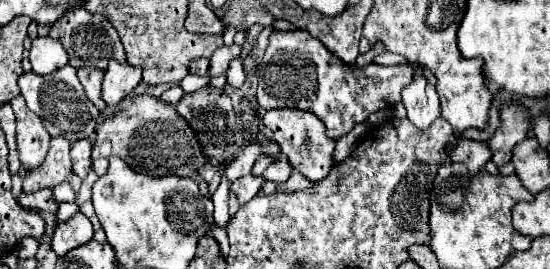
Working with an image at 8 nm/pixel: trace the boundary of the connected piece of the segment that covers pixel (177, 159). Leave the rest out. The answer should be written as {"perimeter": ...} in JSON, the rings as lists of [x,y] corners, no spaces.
{"perimeter":[[[141,94],[133,98],[133,104],[101,126],[97,126],[97,138],[93,142],[93,168],[97,176],[107,172],[109,156],[119,156],[139,174],[147,176],[199,176],[209,158],[203,154],[203,146],[191,132],[191,126],[183,116],[177,114],[175,106],[155,98],[151,94]]]}

